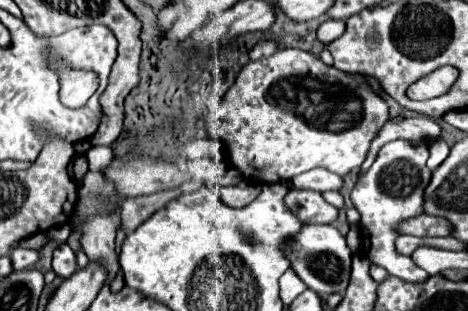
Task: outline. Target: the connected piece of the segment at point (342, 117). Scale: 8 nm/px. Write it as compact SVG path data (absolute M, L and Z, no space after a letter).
M279 49L271 57L249 61L241 69L221 105L213 115L209 113L207 131L227 147L233 165L245 179L253 183L277 183L281 179L291 181L295 175L315 167L325 167L345 177L355 167L361 167L371 139L387 119L387 103L371 89L363 75L329 67L317 55L303 49Z

